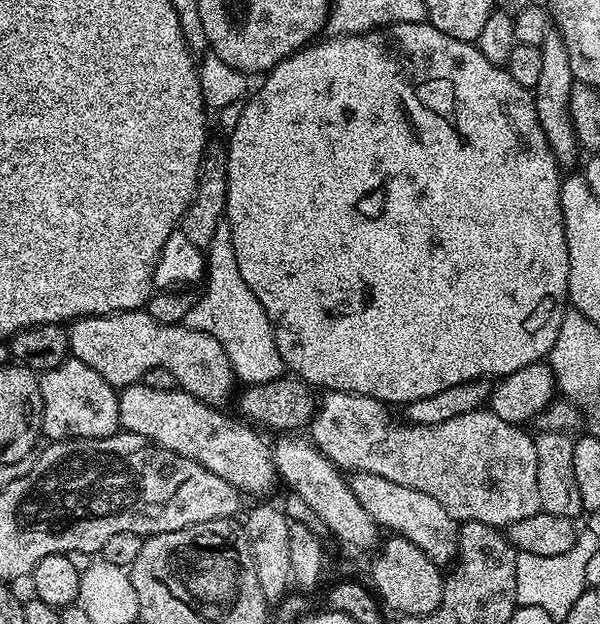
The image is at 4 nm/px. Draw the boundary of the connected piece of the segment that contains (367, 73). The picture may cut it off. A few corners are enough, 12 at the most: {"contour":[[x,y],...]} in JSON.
{"contour":[[427,21],[231,127],[285,367],[407,404],[547,359],[536,99]]}

